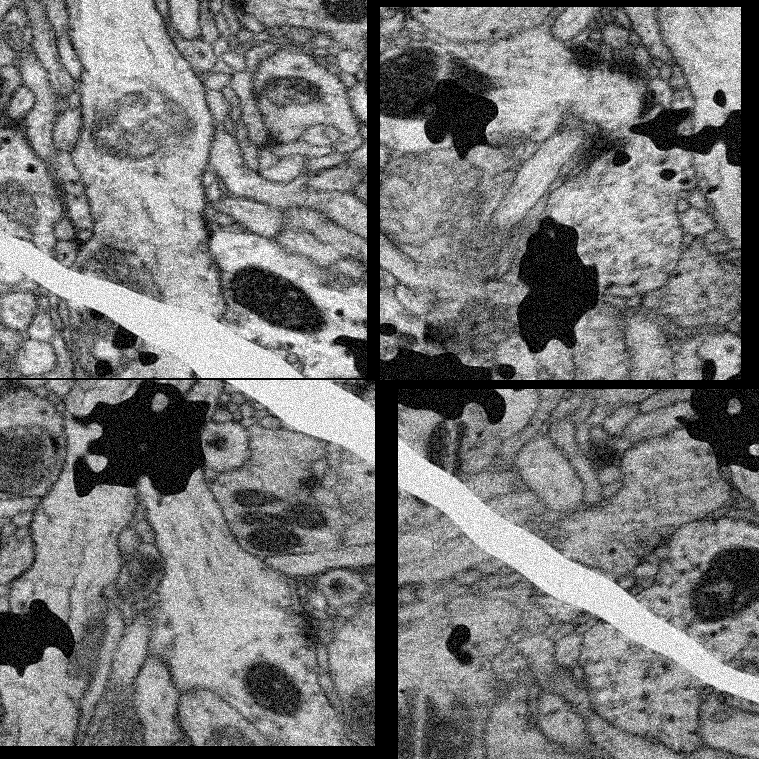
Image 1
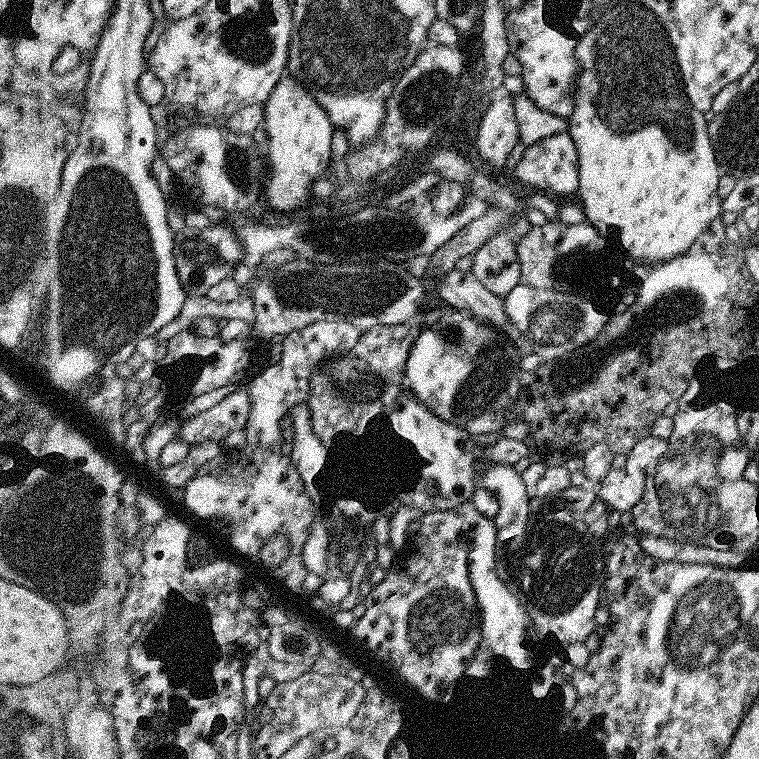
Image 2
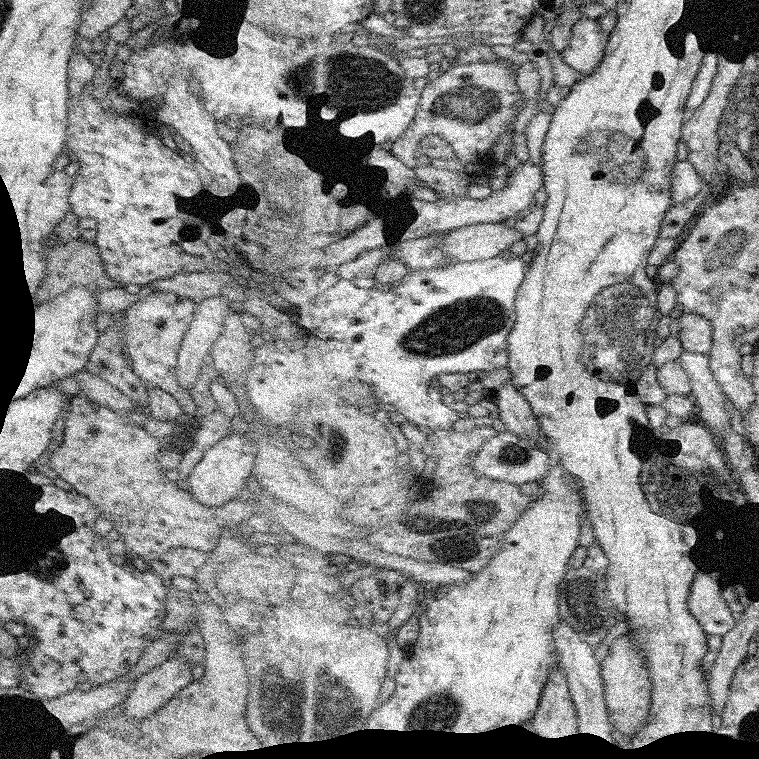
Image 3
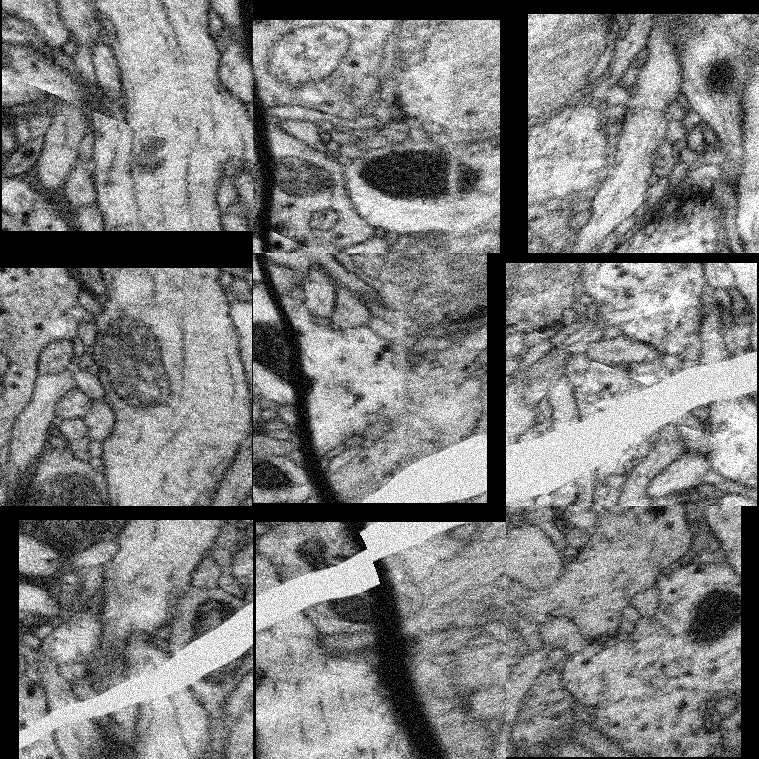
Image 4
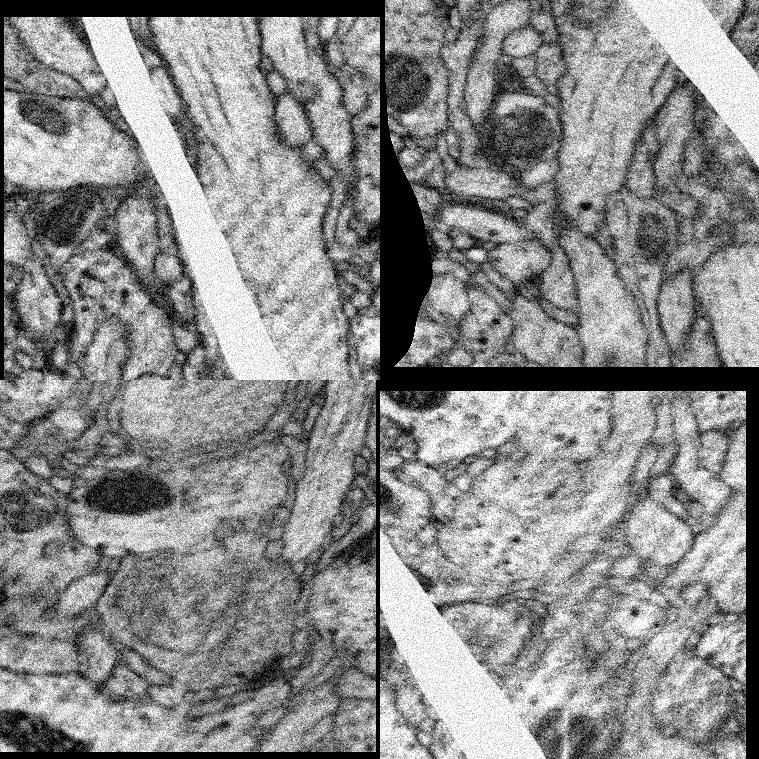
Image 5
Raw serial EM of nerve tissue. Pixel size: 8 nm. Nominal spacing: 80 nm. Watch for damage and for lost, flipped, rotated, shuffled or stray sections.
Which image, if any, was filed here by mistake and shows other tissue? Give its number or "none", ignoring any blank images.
2

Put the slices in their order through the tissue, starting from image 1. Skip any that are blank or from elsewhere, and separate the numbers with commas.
1, 3, 4, 5

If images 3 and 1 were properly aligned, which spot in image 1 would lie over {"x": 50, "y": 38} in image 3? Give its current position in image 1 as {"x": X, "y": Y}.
{"x": 711, "y": 82}

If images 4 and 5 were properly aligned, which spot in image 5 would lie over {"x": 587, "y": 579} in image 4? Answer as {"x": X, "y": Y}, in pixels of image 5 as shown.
{"x": 716, "y": 550}

